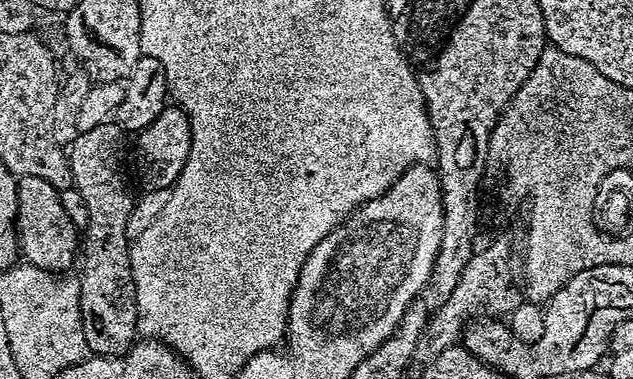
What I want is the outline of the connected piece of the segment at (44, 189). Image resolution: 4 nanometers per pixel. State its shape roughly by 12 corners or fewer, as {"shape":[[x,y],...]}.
{"shape":[[44,175],[19,187],[23,255],[49,273],[73,263],[79,228]]}

